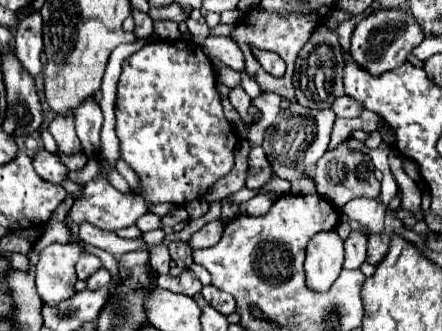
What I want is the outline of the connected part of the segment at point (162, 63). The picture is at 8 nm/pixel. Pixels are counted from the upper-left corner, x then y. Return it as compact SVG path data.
M164 40L144 46L124 62L116 98L116 134L120 138L120 154L142 180L142 188L132 190L130 194L122 194L98 175L84 184L82 194L74 201L66 216L66 224L88 222L100 230L115 232L134 225L142 214L148 214L152 204L172 202L184 206L200 198L216 180L224 178L232 170L234 148L238 144L236 132L222 114L210 58L202 52L200 46L172 44Z

